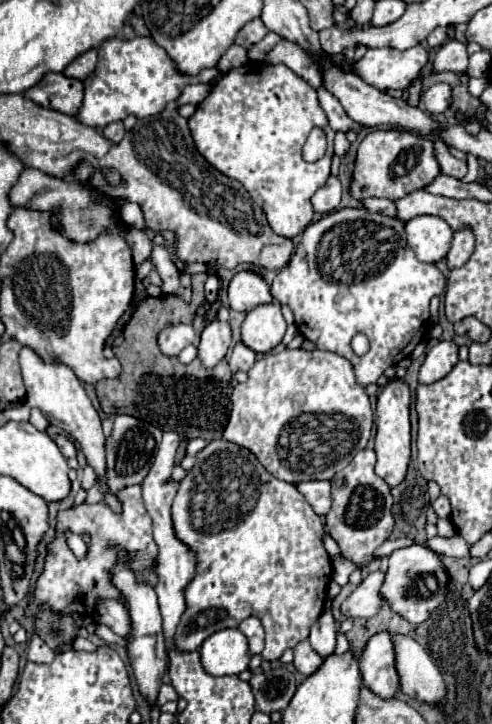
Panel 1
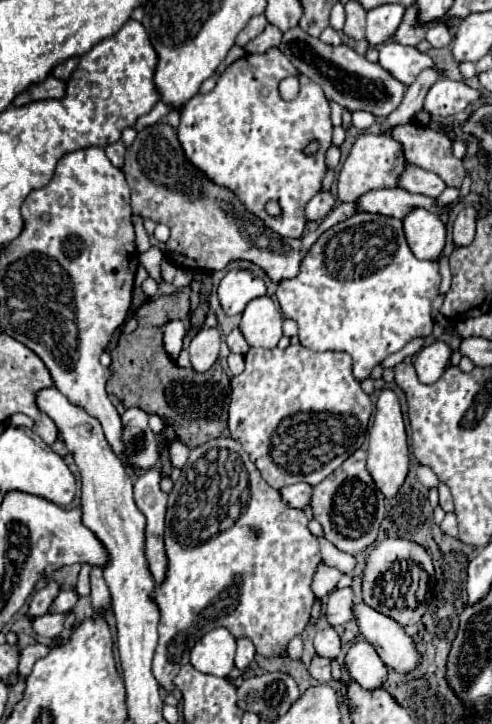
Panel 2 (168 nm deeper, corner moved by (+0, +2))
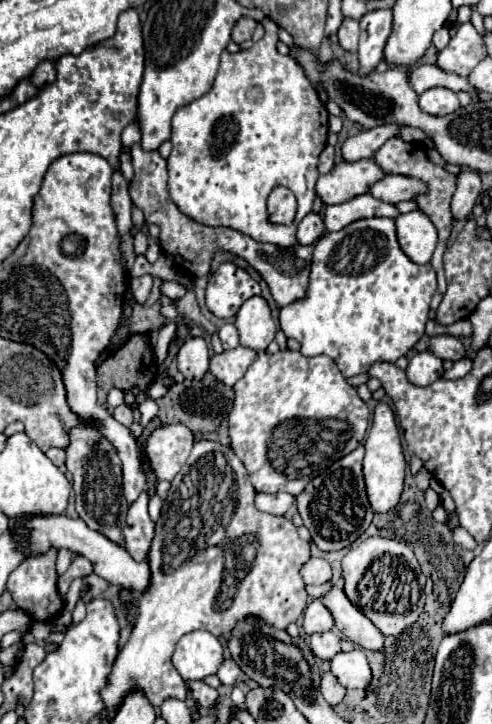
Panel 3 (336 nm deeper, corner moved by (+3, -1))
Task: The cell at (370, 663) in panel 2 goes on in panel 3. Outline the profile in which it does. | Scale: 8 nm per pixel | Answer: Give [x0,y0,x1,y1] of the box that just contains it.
[331,650,371,688]

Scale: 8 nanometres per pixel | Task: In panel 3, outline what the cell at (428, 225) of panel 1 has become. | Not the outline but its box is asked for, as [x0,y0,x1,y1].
[397,210,437,264]

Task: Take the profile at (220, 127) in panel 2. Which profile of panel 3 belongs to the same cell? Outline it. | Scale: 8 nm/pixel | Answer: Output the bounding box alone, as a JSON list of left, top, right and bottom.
[169,18,327,248]

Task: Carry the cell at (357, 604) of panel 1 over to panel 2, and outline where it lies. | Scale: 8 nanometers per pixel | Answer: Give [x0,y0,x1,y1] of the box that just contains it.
[326,587,352,627]

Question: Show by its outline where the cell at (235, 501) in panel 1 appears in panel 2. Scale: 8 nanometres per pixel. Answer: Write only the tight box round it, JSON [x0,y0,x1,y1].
[150,439,322,699]

